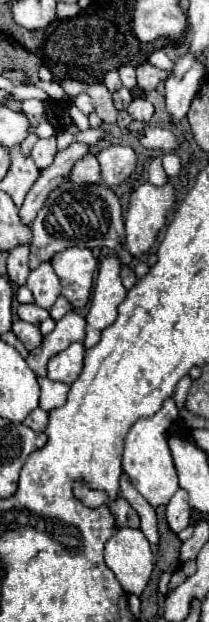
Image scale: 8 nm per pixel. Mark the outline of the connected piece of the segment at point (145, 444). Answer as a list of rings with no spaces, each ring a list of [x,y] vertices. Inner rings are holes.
[[[169,397],[164,402],[163,407],[147,419],[139,419],[127,433],[125,437],[125,451],[123,451],[123,471],[129,475],[131,483],[135,489],[153,505],[165,505],[175,491],[179,489],[177,485],[177,471],[167,447],[167,427],[177,419],[177,405],[173,397]]]

